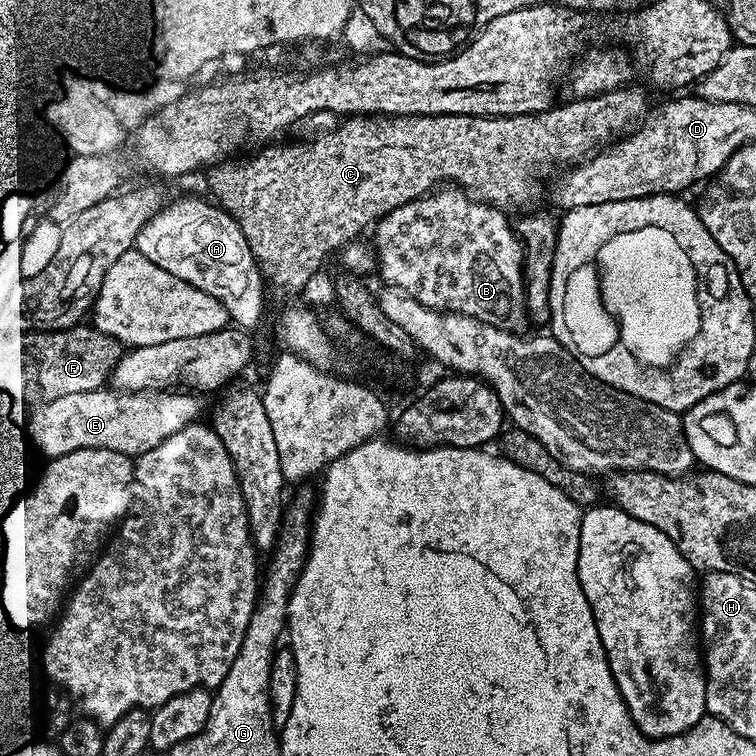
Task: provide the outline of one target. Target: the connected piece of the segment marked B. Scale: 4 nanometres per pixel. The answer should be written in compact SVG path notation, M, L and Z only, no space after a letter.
M444 186L433 191L427 196L421 196L419 200L410 202L398 210L394 210L383 220L375 225L376 244L378 249L378 272L381 272L389 280L393 289L399 290L413 296L424 306L430 306L439 312L457 312L463 316L473 316L474 318L493 324L495 328L503 328L505 332L516 332L520 323L526 320L526 301L524 299L524 246L521 237L516 237L514 229L508 225L509 217L501 209L493 208L490 204L485 204L479 198L473 198L459 186Z

